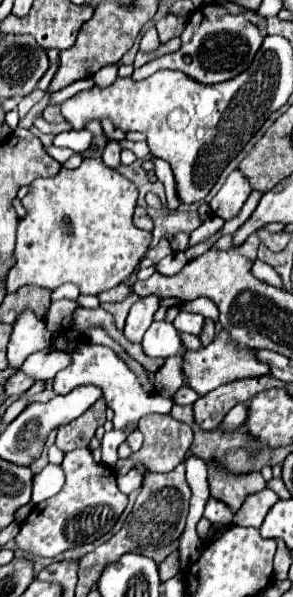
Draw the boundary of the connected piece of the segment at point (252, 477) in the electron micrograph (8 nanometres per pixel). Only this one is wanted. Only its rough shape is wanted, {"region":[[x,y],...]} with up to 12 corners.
{"region":[[208,463],[210,495],[234,511],[266,487],[260,471],[232,473]]}

